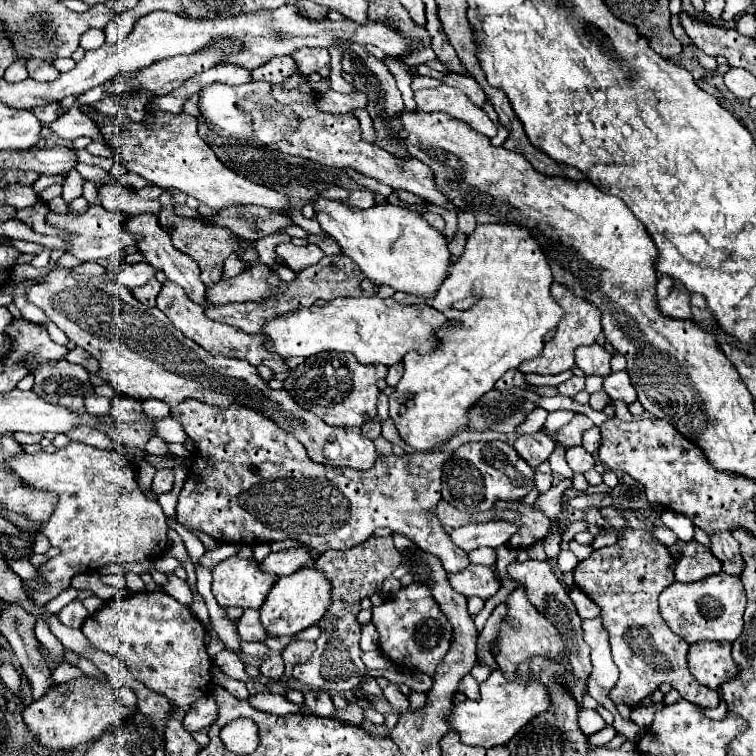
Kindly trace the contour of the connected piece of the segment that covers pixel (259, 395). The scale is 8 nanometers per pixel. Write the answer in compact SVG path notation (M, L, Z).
M111 261L105 267L105 275L111 281L107 281L103 285L95 285L93 281L75 277L73 269L57 267L53 271L49 271L45 279L35 279L25 289L29 303L41 307L45 311L47 319L51 323L55 323L67 335L69 341L73 341L77 347L89 351L97 359L99 377L103 381L107 381L117 393L139 399L139 401L159 399L171 407L185 401L187 397L201 399L201 401L207 401L217 407L227 407L231 403L247 403L249 407L271 415L271 419L275 423L279 423L279 427L285 427L285 431L293 433L305 445L309 457L317 463L325 463L331 467L357 467L357 469L369 469L375 463L375 457L379 453L377 453L373 441L361 435L359 427L329 427L323 419L317 419L317 415L313 415L311 411L297 407L297 403L293 403L293 399L289 399L289 393L285 389L279 389L279 391L269 389L267 383L257 375L257 369L253 365L249 365L241 359L209 355L209 351L205 351L193 339L185 337L179 329L175 329L163 311L159 311L157 307L149 309L149 307L141 305L131 295L131 291L117 281L119 265L121 265L121 261Z

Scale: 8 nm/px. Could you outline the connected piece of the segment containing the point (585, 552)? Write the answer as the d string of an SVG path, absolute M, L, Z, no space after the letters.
M575 539L569 543L569 549L575 553L575 557L577 557L579 561L587 559L587 557L593 553L593 547L591 547L591 545L581 545L581 543L577 543Z

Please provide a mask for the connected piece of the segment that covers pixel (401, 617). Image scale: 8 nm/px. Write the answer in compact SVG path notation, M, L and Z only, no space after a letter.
M413 581L407 587L401 587L395 595L385 599L379 607L373 607L373 623L381 633L379 649L399 669L413 669L433 677L435 667L451 649L451 639L453 639L451 623L439 609L429 587L425 587L419 581Z

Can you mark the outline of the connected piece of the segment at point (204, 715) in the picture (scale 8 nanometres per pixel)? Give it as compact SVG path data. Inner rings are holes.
M203 695L201 699L197 699L193 703L189 713L185 715L183 727L189 733L193 733L193 731L209 727L213 723L213 719L217 719L217 701L213 695Z

